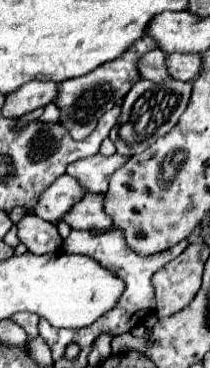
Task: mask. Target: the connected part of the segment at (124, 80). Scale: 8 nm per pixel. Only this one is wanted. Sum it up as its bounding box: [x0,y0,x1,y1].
[54,37,156,141]

